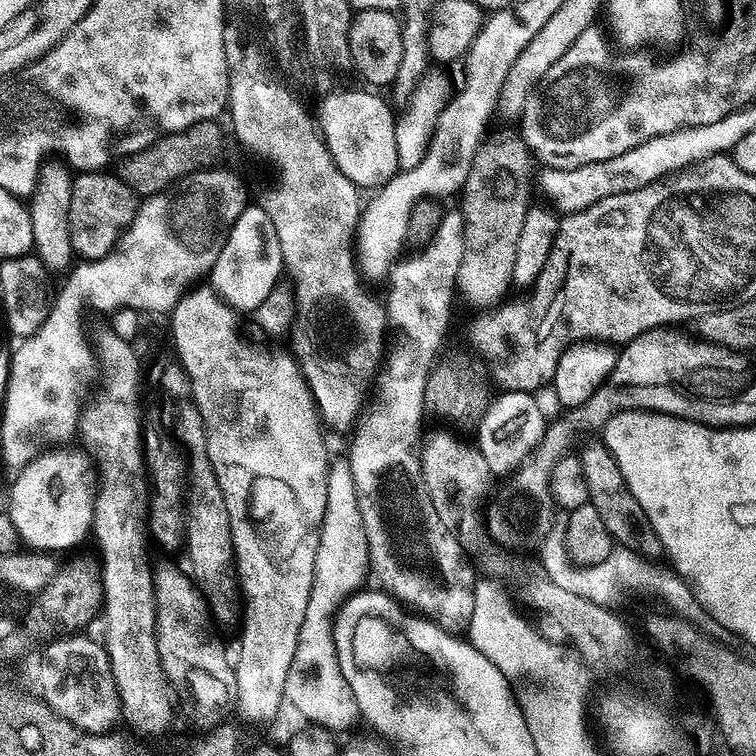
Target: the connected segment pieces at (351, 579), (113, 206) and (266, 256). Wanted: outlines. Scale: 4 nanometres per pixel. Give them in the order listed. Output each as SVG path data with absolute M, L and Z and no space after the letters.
M333 459L328 466L328 481L326 512L320 530L318 542L317 560L314 562L315 576L310 590L310 598L307 603L305 618L302 620L301 630L298 631L297 649L294 652L290 670L286 675L284 690L285 701L300 716L305 716L309 725L318 728L329 728L333 734L341 734L347 728L352 728L361 719L358 710L358 702L354 702L354 694L342 678L342 666L338 666L336 647L332 638L332 621L336 619L340 607L348 601L349 596L356 595L365 587L364 579L369 579L370 565L368 563L368 543L366 542L366 530L362 522L362 514L358 510L358 494L354 490L354 474L347 459Z
M107 171L87 172L75 177L72 183L72 197L70 198L70 236L72 238L73 253L81 261L100 260L107 252L113 251L120 243L120 237L128 231L132 220L136 217L138 197L132 187L125 184L119 175L107 176Z
M261 206L241 207L238 218L228 230L224 239L222 254L218 254L218 262L214 262L210 273L210 284L217 294L237 313L255 313L262 302L281 283L280 276L285 271L282 249L279 245L274 222Z

